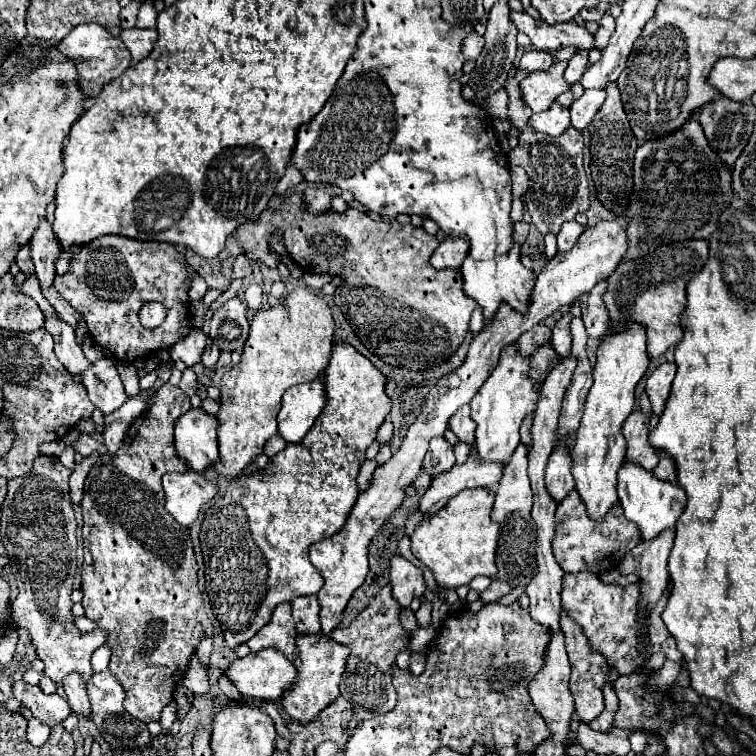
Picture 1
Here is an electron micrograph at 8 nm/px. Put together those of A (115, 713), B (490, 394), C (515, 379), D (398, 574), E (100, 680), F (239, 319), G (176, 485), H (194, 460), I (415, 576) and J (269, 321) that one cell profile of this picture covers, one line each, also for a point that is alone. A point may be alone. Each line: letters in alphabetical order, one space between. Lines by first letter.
A E
B C
D I
F
G
H
J

